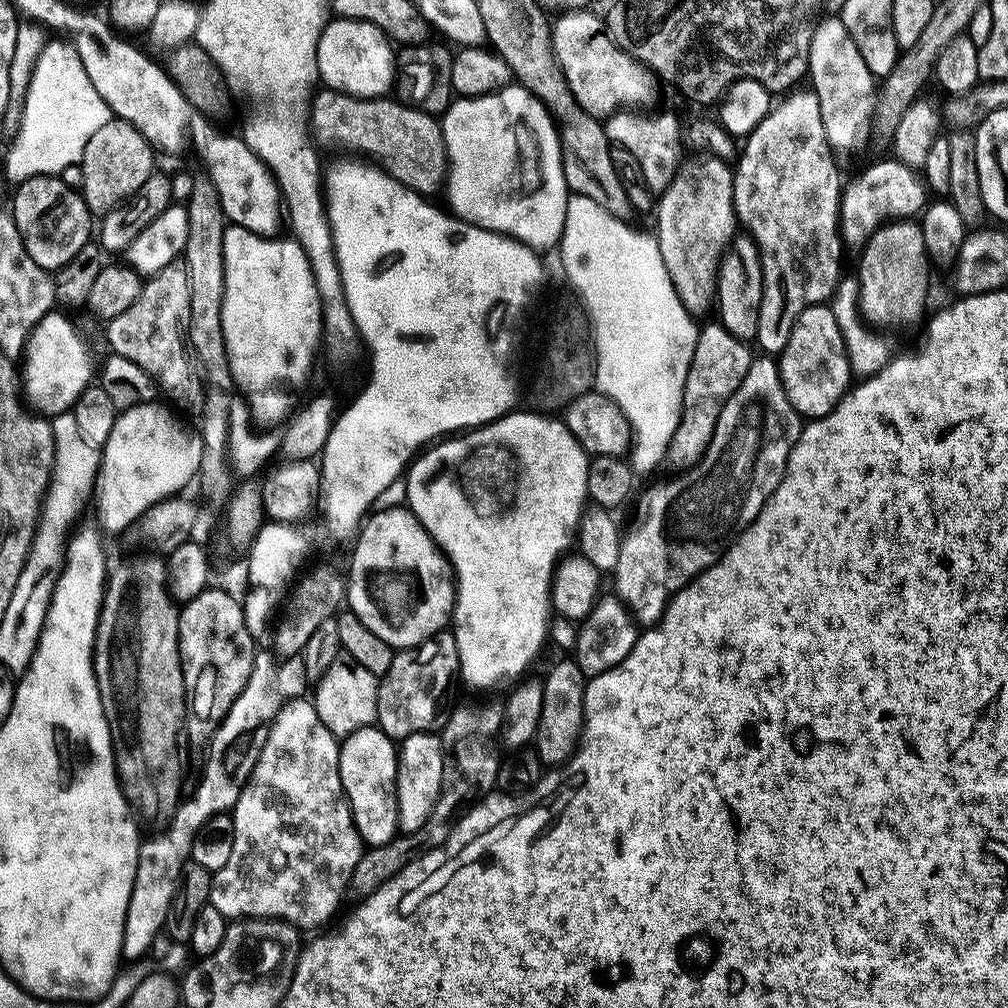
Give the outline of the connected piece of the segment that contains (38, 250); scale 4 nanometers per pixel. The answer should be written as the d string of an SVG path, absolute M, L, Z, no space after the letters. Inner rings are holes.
M59 175L32 176L15 185L16 193L12 196L12 221L18 226L24 248L45 270L59 270L90 243L94 232L94 217L89 212L83 195L60 180Z

